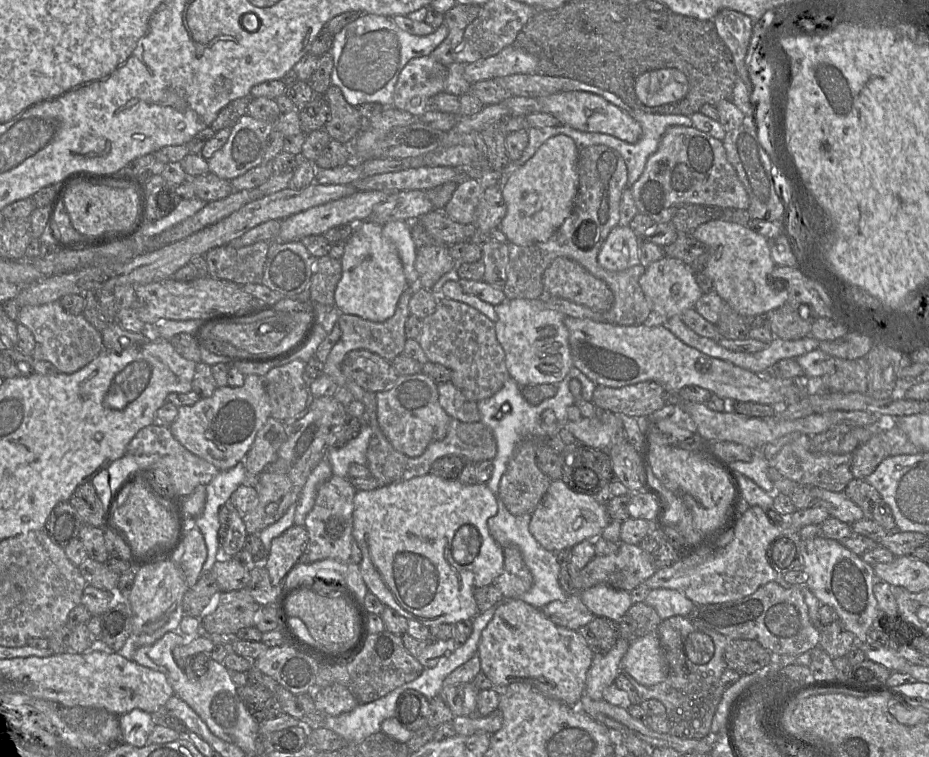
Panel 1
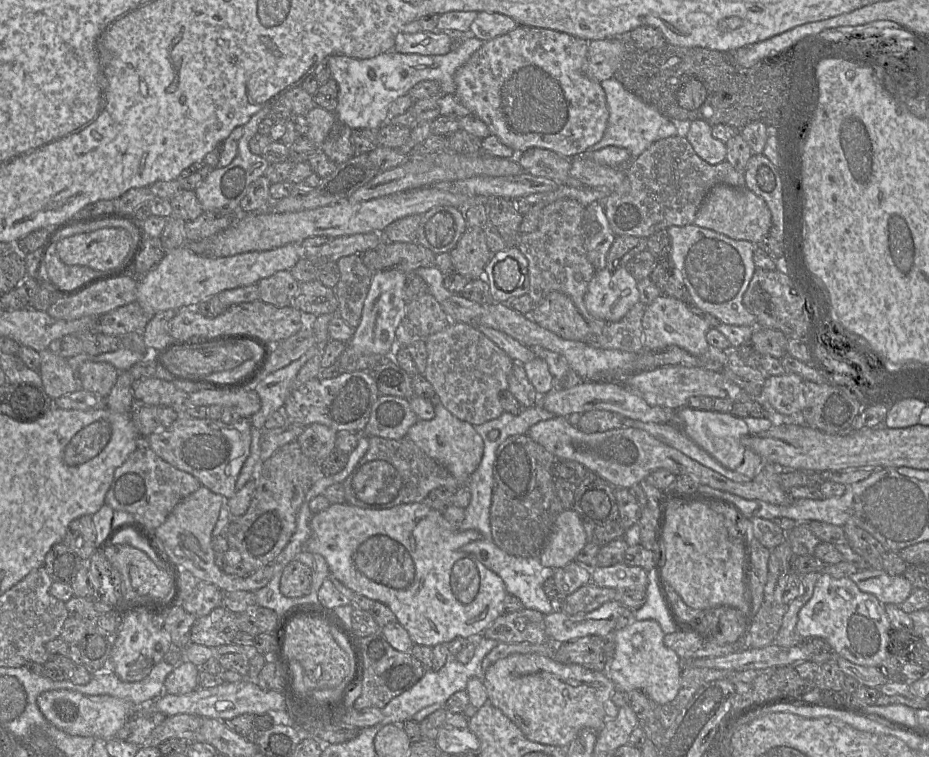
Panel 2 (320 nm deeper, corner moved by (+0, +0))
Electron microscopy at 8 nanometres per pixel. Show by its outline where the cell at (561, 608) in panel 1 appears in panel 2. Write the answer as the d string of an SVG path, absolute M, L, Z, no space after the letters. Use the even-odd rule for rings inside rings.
M533 609L502 614L483 633L483 638L499 643L512 644L528 642L543 644L549 641L545 632L545 615Z

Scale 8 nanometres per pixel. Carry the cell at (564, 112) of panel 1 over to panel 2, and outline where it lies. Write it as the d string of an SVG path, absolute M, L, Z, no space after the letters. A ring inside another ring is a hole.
M518 25L510 32L484 42L454 75L455 95L480 118L492 135L517 154L530 148L551 150L564 158L583 156L604 135L609 118L607 99L601 83L585 74L589 41L570 34Z

